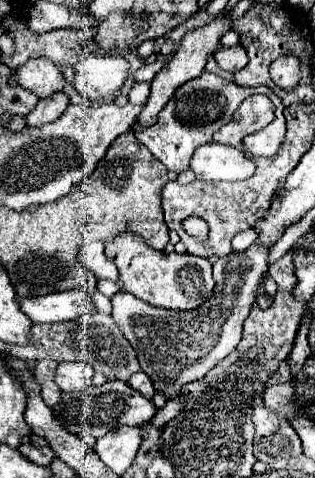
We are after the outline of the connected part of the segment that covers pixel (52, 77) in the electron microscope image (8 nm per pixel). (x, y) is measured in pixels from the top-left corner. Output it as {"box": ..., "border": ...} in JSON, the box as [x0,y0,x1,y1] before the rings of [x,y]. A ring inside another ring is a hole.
{"box":[18,58,64,98],"border":[[[36,58],[22,64],[18,70],[18,84],[38,98],[48,98],[64,88],[64,74],[52,60]]]}

